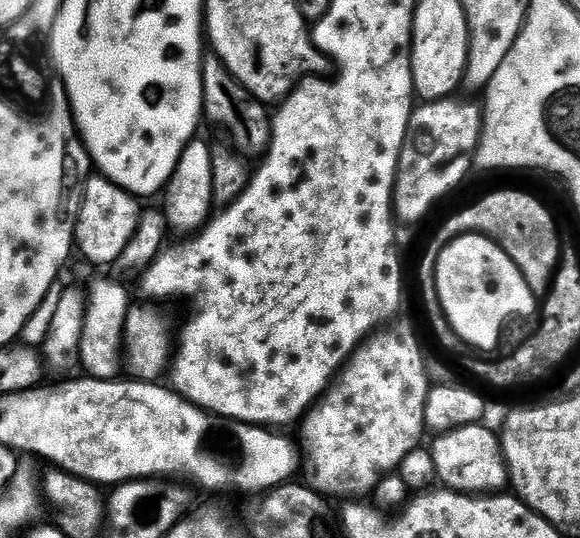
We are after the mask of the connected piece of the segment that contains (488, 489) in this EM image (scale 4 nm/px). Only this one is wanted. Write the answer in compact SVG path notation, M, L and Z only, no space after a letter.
M477 424L451 430L449 434L439 435L436 443L430 446L436 465L436 477L449 490L455 490L458 494L470 494L473 496L491 496L503 491L509 485L508 466L504 463L504 447L501 439L492 430L487 430L487 425Z

